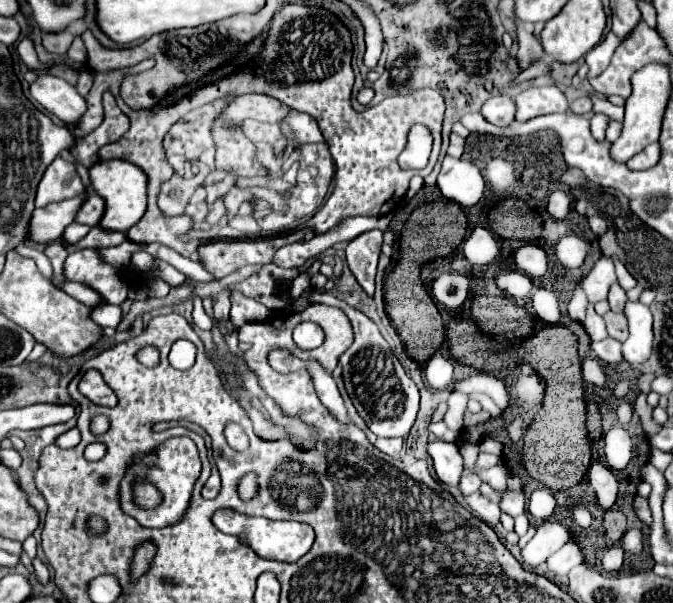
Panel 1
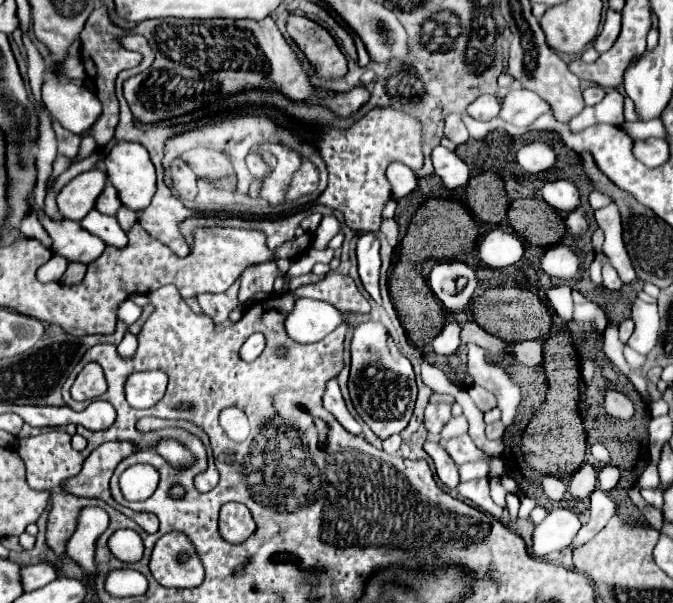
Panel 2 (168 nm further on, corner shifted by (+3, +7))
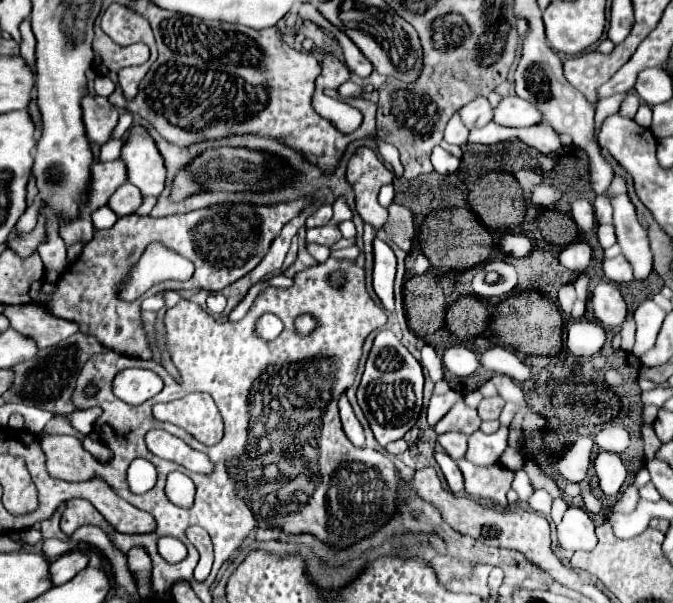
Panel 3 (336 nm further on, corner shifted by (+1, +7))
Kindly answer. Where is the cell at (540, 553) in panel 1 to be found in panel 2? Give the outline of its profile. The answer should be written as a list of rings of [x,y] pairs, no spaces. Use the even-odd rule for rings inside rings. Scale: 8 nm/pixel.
[[[552,509],[532,533],[532,553],[536,557],[546,557],[552,551],[562,551],[572,543],[578,529],[580,519],[574,511]]]

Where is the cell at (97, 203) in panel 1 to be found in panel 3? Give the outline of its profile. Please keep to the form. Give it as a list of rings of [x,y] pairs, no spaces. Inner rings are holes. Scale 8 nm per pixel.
[[[124,183],[122,189],[118,189],[110,197],[108,205],[110,205],[110,209],[114,209],[114,213],[118,213],[118,217],[130,215],[130,213],[134,213],[142,205],[142,193],[134,185]]]

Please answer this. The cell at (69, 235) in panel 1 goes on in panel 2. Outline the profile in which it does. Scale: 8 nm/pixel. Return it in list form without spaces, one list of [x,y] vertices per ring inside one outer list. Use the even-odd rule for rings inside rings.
[[[92,209],[82,221],[80,225],[90,231],[92,235],[100,237],[102,241],[106,241],[108,245],[114,245],[118,249],[124,249],[124,245],[128,245],[128,237],[126,233],[120,229],[116,217],[110,217],[110,215],[102,215],[98,213],[96,209]]]

